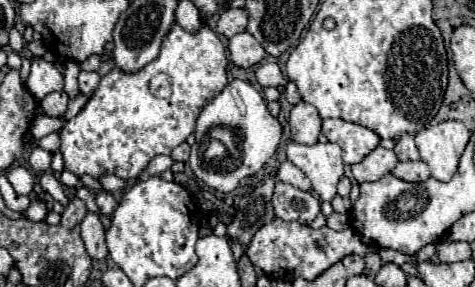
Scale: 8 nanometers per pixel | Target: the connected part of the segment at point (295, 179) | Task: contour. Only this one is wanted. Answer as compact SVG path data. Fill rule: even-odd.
M288 160L280 164L280 168L278 168L278 172L276 172L276 178L278 178L280 182L288 182L288 184L296 186L298 190L304 190L304 192L310 192L310 190L312 190L312 184L310 184L310 180L306 178L306 174L304 174L300 168L296 168L292 162L288 162Z

